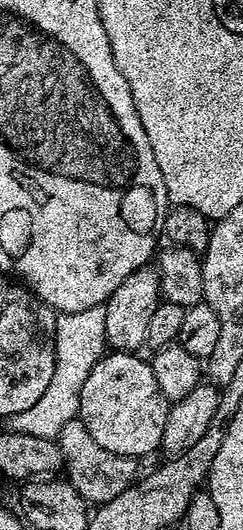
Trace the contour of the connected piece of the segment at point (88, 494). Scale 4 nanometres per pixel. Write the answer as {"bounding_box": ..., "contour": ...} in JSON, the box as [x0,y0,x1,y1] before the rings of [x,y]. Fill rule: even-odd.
{"bounding_box":[58,419,137,507],"contour":[[[73,419],[64,424],[58,444],[64,460],[62,469],[66,479],[89,506],[99,507],[110,503],[110,499],[118,499],[118,495],[122,495],[122,491],[129,489],[137,480],[137,458],[130,455],[114,455],[114,451],[106,451],[106,447],[98,447],[90,431],[86,431],[84,422],[79,419]]]}

